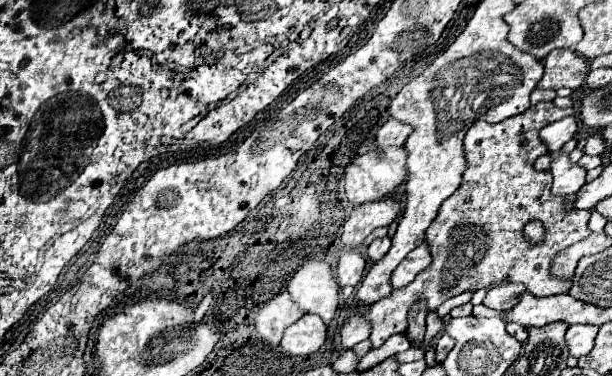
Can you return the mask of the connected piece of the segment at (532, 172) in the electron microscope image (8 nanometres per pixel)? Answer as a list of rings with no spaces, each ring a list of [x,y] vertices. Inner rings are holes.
[[[540,102],[498,124],[478,120],[470,126],[464,138],[466,170],[462,184],[440,206],[436,220],[426,230],[434,262],[414,282],[366,308],[364,318],[372,328],[368,336],[372,348],[382,346],[392,334],[406,330],[408,310],[416,302],[424,302],[428,310],[436,310],[444,300],[460,292],[478,290],[498,280],[522,282],[534,296],[552,296],[570,290],[572,280],[552,276],[550,266],[558,252],[590,236],[590,210],[566,210],[566,198],[550,192],[550,170],[540,172],[534,168],[534,160],[546,154],[546,146],[538,138],[540,128],[570,114],[574,114],[574,108],[560,110],[552,102]],[[530,220],[540,220],[548,226],[546,240],[540,246],[530,246],[522,236],[522,226]]]

